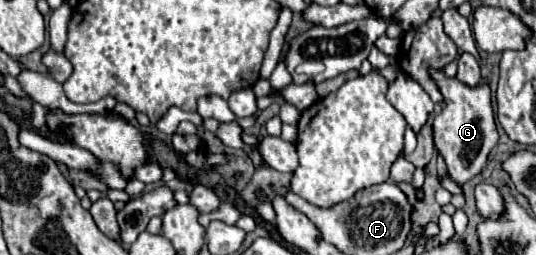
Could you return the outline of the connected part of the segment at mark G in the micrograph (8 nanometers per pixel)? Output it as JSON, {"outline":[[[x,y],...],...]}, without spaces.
{"outline":[[[431,70],[431,76],[437,82],[447,102],[443,112],[433,120],[435,146],[439,154],[445,158],[449,178],[461,186],[483,170],[491,148],[499,140],[493,110],[491,110],[491,92],[485,82],[479,84],[477,88],[469,88],[469,86],[463,86],[457,78],[445,78],[443,70]]]}

